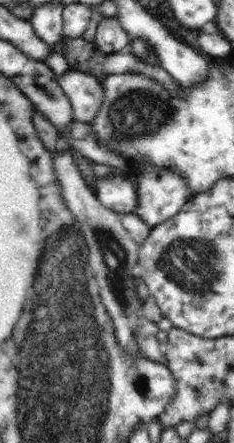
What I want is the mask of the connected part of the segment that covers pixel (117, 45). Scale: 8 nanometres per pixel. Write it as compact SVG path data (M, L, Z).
M113 17L102 19L96 28L95 46L103 53L111 55L112 53L125 52L130 44L129 34L123 30L118 19Z

